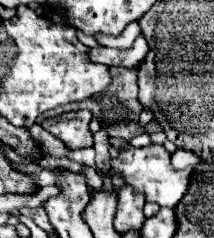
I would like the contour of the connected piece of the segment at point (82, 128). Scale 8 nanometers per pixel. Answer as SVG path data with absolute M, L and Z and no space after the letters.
M78 110L58 118L48 118L42 122L42 128L62 140L68 150L80 150L92 146L92 132L88 128L90 120L92 114L88 110Z

